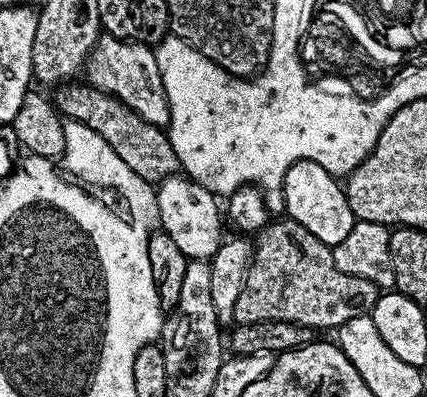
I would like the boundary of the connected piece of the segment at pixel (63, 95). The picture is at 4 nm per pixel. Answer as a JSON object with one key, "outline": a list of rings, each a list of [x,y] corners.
{"outline":[[[68,81],[55,93],[53,102],[60,116],[73,123],[89,125],[89,129],[100,135],[113,149],[113,153],[117,153],[117,157],[121,157],[121,161],[125,161],[125,165],[129,165],[129,169],[133,169],[133,173],[137,173],[143,182],[159,185],[163,180],[180,174],[179,158],[171,144],[170,134],[164,128],[149,125],[117,97],[98,91],[86,81]]]}

